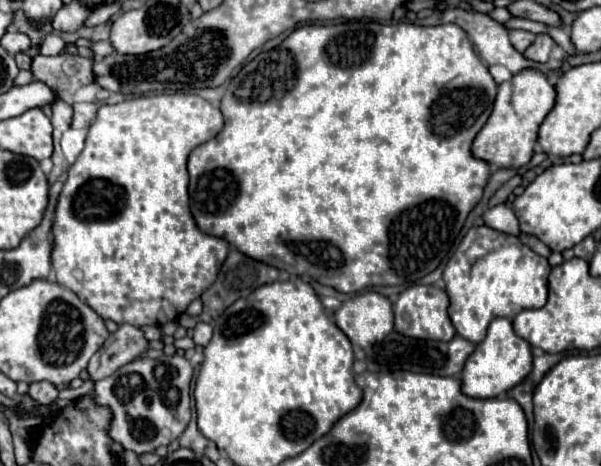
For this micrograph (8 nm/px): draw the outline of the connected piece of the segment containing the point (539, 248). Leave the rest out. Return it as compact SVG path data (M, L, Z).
M520 234L519 237L521 238L521 241L524 244L528 245L535 253L545 258L548 258L549 254L551 253L551 250L538 238L526 234Z

